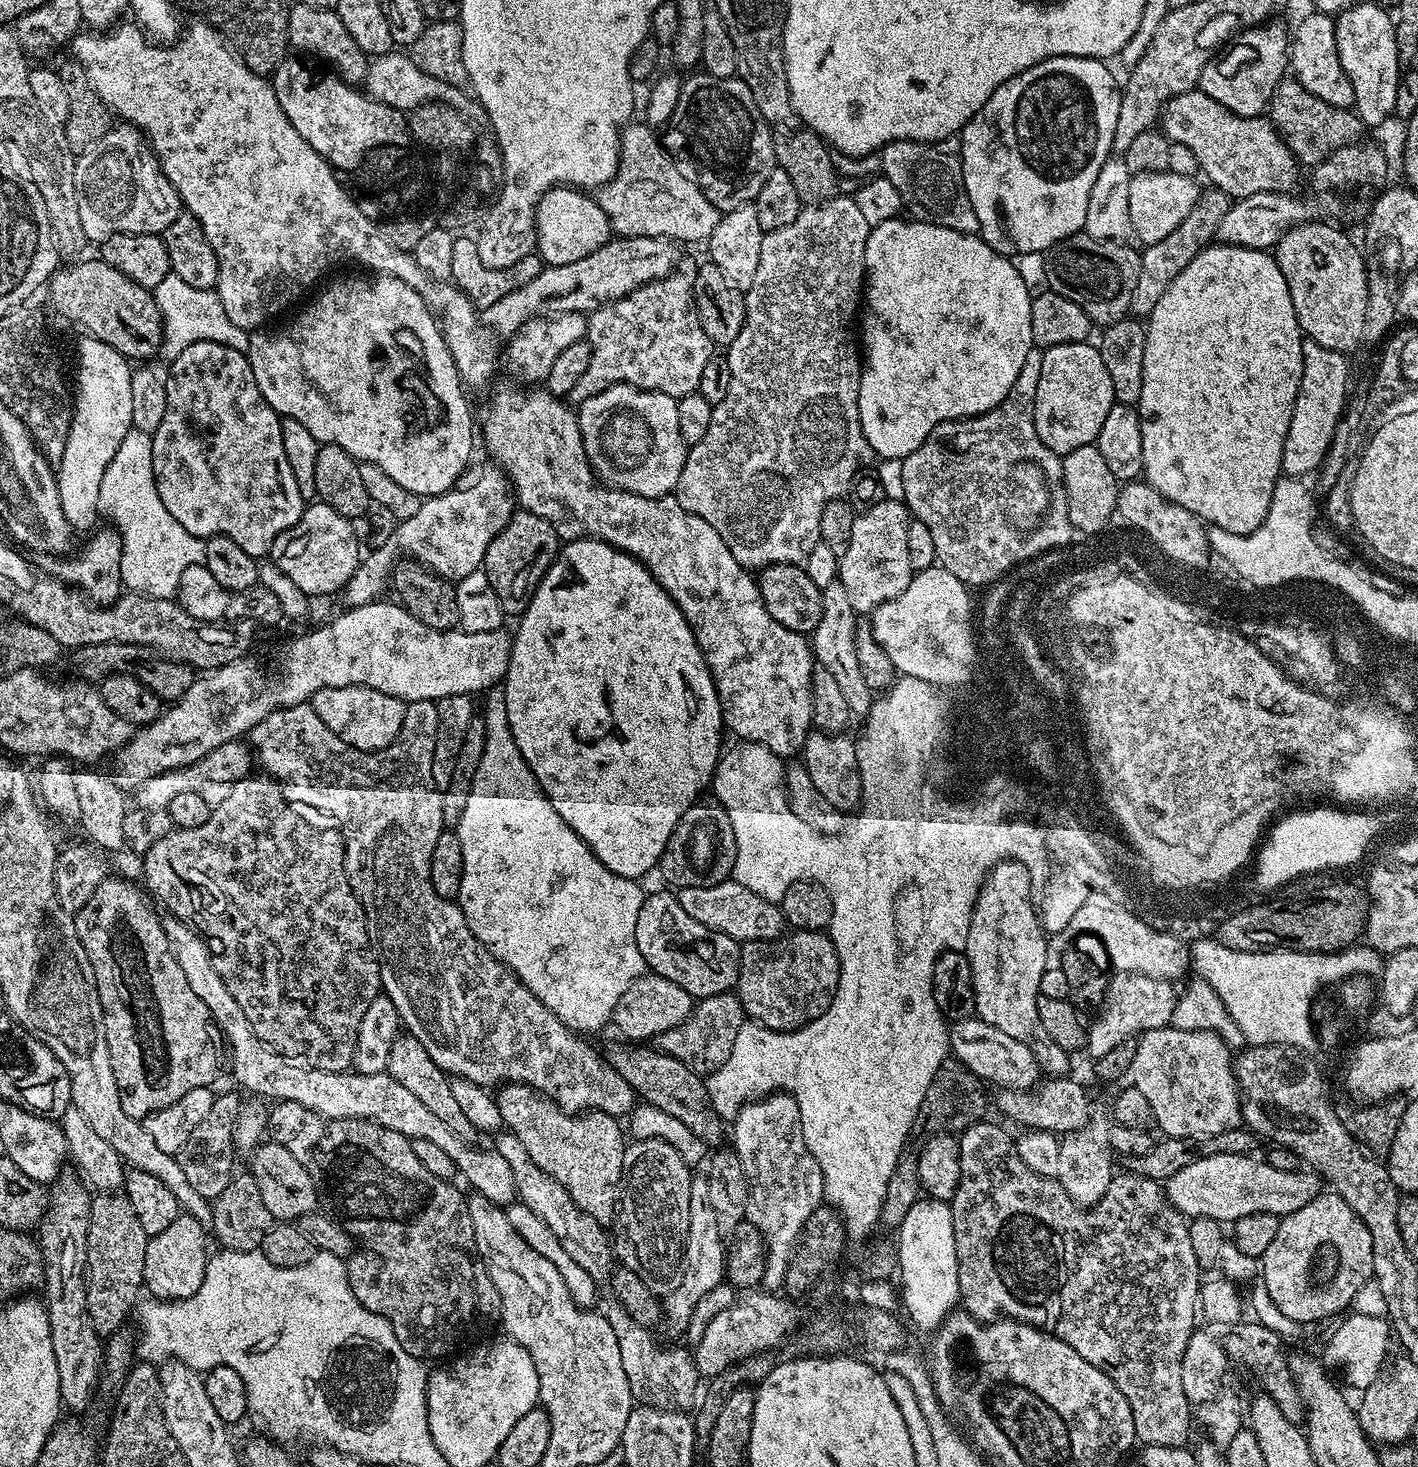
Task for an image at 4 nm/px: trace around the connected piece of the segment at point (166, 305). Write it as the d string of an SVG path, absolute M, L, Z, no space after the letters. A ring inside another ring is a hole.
M169 274L158 282L154 289L156 305L160 311L160 321L164 323L164 338L159 355L165 356L165 361L172 361L186 346L194 342L218 342L222 346L230 346L234 350L247 353L249 333L243 328L234 326L222 306L219 296L212 290L198 290L182 278Z

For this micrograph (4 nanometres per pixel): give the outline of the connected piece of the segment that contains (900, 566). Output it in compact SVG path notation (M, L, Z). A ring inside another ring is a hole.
M903 499L880 500L870 504L857 515L854 530L850 534L850 546L846 546L846 554L840 557L840 575L838 582L846 586L846 594L850 597L850 606L854 606L857 614L871 614L882 602L890 602L890 598L898 598L902 590L914 575L910 566L910 553L906 547L906 532L910 523L910 513Z

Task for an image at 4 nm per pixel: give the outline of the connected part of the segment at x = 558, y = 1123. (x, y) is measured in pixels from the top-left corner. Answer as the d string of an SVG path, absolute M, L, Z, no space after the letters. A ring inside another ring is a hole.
M505 1084L495 1093L500 1111L500 1119L507 1131L513 1132L526 1146L526 1154L534 1158L550 1178L554 1178L562 1184L574 1198L574 1202L586 1214L590 1214L596 1221L605 1226L611 1225L616 1218L616 1201L620 1191L620 1182L624 1179L624 1150L626 1139L620 1129L621 1121L615 1116L605 1112L585 1112L573 1114L562 1110L549 1096L543 1096L538 1090L534 1090L525 1084Z

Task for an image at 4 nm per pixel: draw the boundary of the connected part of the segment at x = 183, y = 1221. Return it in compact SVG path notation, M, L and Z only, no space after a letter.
M182 1212L178 1218L162 1230L161 1234L149 1237L146 1256L143 1258L143 1278L145 1289L155 1295L155 1299L171 1302L192 1297L202 1286L208 1269L208 1232L206 1226L188 1213Z

